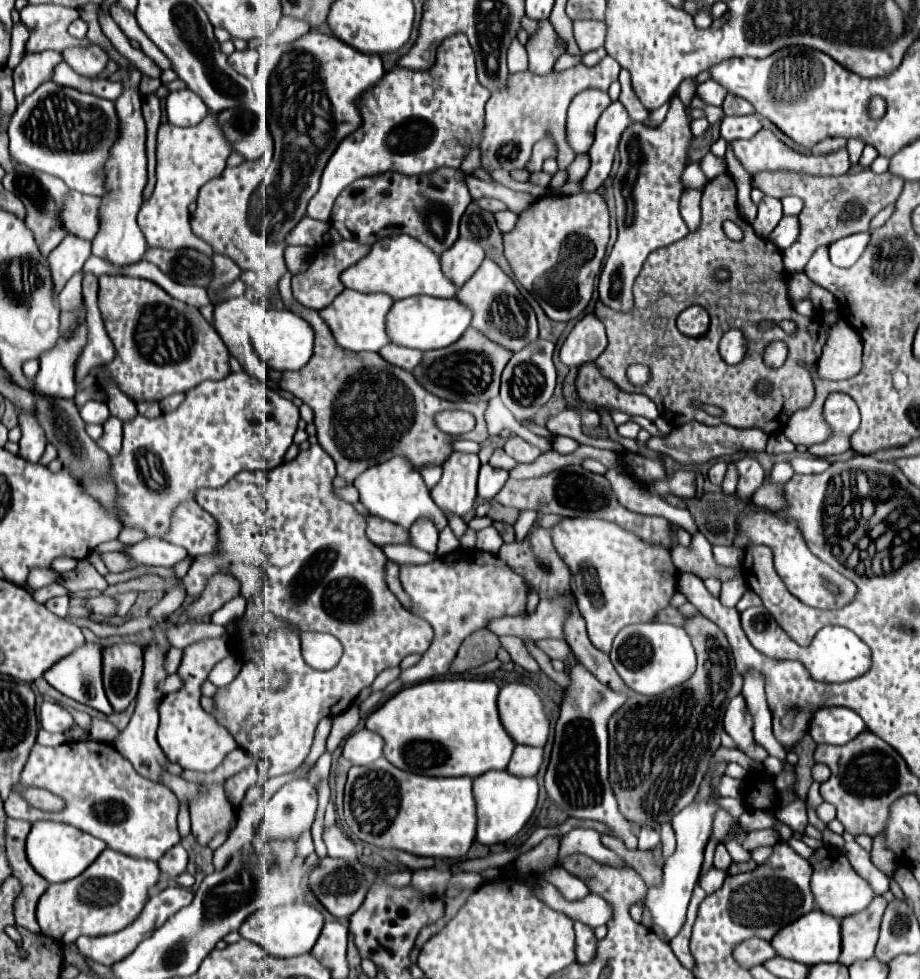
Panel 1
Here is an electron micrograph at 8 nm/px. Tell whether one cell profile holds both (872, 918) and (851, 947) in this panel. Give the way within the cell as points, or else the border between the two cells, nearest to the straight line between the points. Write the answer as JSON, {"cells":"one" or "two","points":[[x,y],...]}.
{"cells":"one","points":[[863,934]]}

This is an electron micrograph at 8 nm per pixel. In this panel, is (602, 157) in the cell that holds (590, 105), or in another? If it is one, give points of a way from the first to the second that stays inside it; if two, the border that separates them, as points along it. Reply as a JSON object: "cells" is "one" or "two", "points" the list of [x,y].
{"cells":"two","points":[[588,153],[595,140],[598,120],[604,113],[604,110],[613,102]]}

